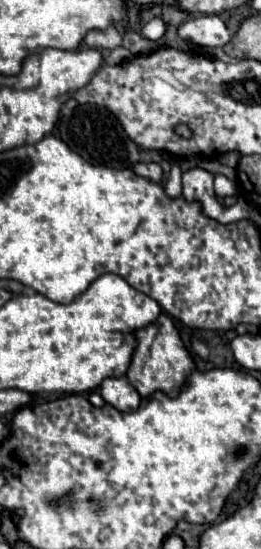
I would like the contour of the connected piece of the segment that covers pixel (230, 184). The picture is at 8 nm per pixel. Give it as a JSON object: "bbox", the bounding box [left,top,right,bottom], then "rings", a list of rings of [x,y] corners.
{"bbox":[214,174,239,198],"rings":[[[221,174],[215,176],[214,191],[216,196],[221,198],[239,194],[236,182]]]}

